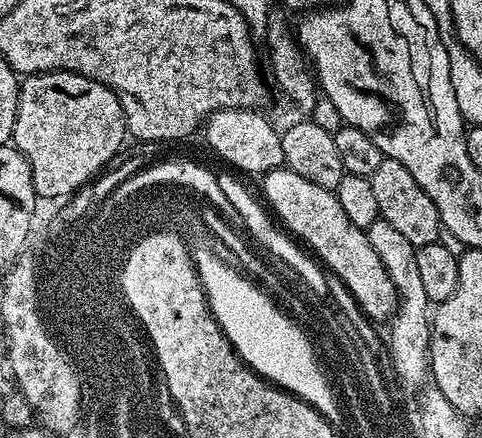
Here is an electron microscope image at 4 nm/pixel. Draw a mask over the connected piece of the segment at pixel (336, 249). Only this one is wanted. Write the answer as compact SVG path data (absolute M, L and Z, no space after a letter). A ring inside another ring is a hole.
M285 166L261 176L260 183L269 210L282 218L281 226L301 240L321 260L329 274L338 275L366 318L389 320L398 308L398 294L392 285L392 277L388 277L384 261L376 257L376 249L368 245L365 230L344 217L344 209L340 209L340 201L334 193L320 189L320 185L312 185L312 181L304 181L304 177L287 171Z

